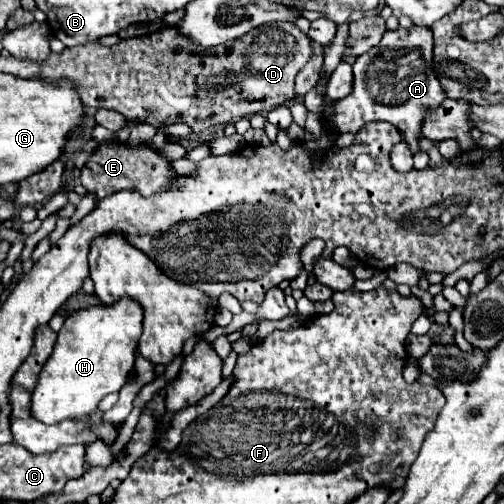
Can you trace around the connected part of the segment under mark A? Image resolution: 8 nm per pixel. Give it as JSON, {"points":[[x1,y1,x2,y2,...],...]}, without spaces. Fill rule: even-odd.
{"points":[[428,27,386,31,378,47,372,47,372,51,354,61,354,89,348,97,330,105,332,113,328,121,326,117,322,119,326,131,334,135,358,133,368,121,388,121,398,127,412,153,420,151,418,141,422,139,424,117,446,99,446,91,434,73,432,45,432,31]]}

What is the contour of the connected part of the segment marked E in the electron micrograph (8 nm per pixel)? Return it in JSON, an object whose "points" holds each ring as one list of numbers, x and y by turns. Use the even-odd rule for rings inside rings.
{"points":[[120,141,100,143,94,155,82,167,82,175,80,175,80,181,84,189,88,191,88,195,96,195,98,201,122,189,134,189,140,195,150,197,160,191,168,191,176,187,176,179,178,175,170,167,170,161,164,159,156,149,146,145,134,145,134,149,130,149,130,145]]}

